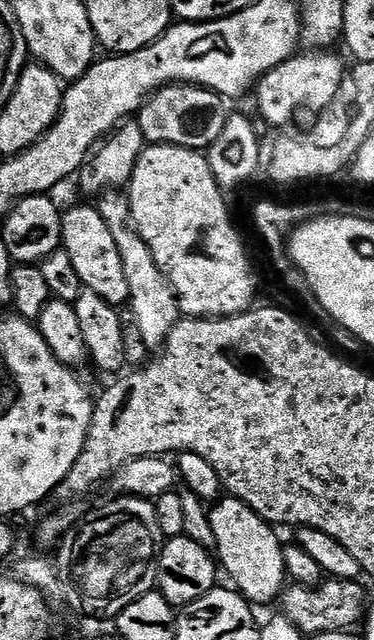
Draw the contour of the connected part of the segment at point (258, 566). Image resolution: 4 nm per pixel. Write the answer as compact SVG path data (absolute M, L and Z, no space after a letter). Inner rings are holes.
M219 499L209 509L209 513L212 534L216 534L216 560L221 571L230 575L229 583L245 596L251 605L270 604L273 600L275 603L288 584L282 553L284 544L283 541L278 541L278 536L274 533L277 531L242 500Z

